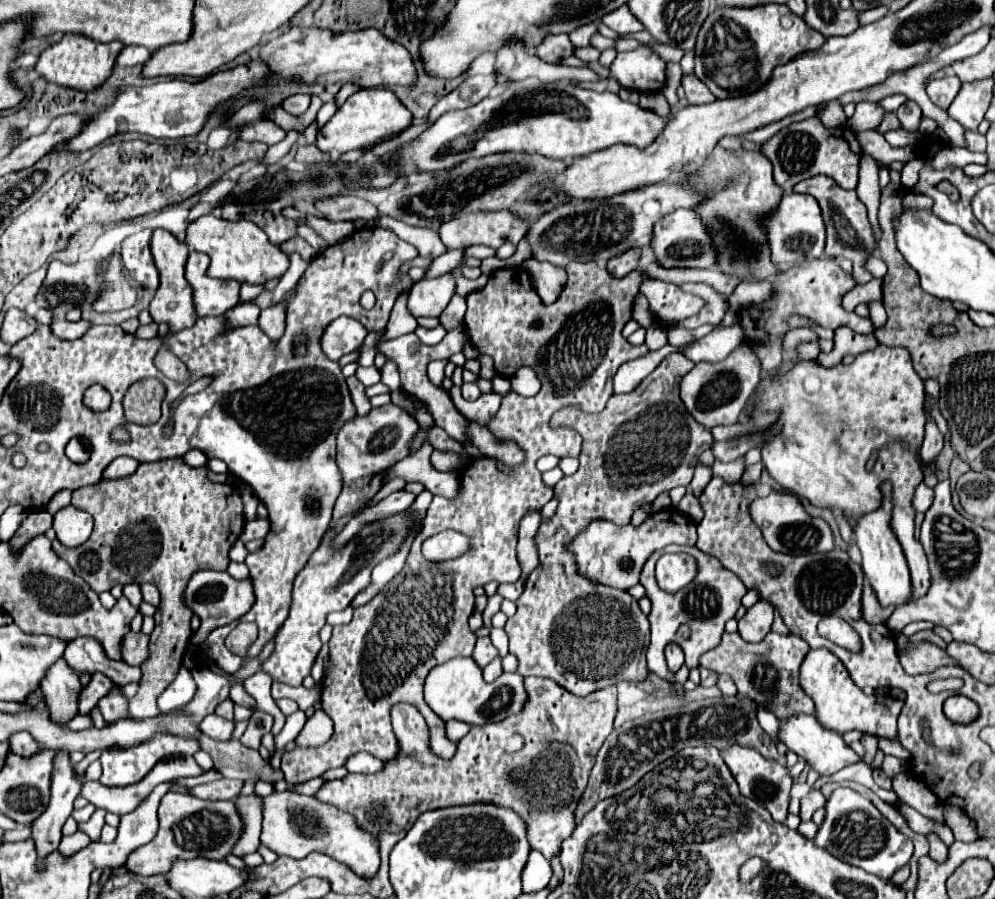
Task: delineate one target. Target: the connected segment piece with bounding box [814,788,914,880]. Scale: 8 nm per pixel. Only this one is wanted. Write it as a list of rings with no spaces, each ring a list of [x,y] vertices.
[[[836,788],[832,792],[826,802],[826,816],[818,828],[814,844],[830,850],[830,854],[838,856],[838,860],[858,866],[882,880],[890,880],[896,870],[908,864],[914,850],[912,840],[898,832],[866,796],[852,788]]]

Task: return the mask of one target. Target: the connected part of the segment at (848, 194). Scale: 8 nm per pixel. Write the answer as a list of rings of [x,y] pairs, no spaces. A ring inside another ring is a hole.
[[[822,174],[798,182],[794,186],[794,192],[812,194],[818,200],[818,204],[822,208],[822,214],[824,214],[824,224],[826,224],[826,254],[834,256],[834,258],[842,256],[842,258],[852,260],[854,262],[852,276],[854,276],[858,286],[870,282],[872,274],[866,272],[862,268],[862,264],[874,250],[874,236],[872,236],[872,228],[870,228],[870,222],[868,222],[868,216],[866,216],[866,206],[858,200],[856,192],[840,188],[832,178],[822,176]]]

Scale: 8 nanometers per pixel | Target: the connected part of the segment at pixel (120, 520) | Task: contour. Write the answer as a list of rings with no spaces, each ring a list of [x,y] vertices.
[[[182,458],[174,460],[158,460],[140,464],[132,476],[116,478],[116,480],[100,480],[98,484],[78,488],[72,492],[72,506],[86,510],[94,516],[94,532],[86,544],[78,548],[66,548],[60,542],[52,542],[54,552],[64,556],[70,568],[86,578],[94,592],[110,590],[114,584],[142,584],[152,582],[158,586],[161,602],[156,610],[154,620],[156,626],[150,634],[148,658],[140,664],[142,678],[138,682],[138,692],[128,700],[128,716],[132,718],[152,718],[158,716],[156,698],[158,694],[174,680],[178,672],[178,664],[186,650],[186,642],[190,636],[190,608],[182,604],[182,588],[186,588],[186,580],[198,570],[226,570],[230,558],[228,550],[240,538],[244,530],[244,504],[240,491],[234,484],[210,482],[204,468],[190,468],[182,462]]]

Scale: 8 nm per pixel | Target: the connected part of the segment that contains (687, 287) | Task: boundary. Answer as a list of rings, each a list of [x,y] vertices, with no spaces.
[[[684,282],[684,284],[680,284],[680,288],[684,292],[700,296],[706,304],[704,304],[704,308],[696,316],[690,316],[690,318],[682,320],[682,322],[676,325],[677,327],[695,329],[698,326],[702,326],[702,324],[714,324],[714,326],[720,324],[720,320],[726,314],[726,306],[728,306],[728,300],[726,300],[724,294],[716,292],[712,286],[692,284],[692,282]]]

